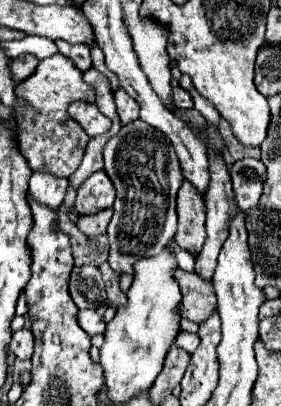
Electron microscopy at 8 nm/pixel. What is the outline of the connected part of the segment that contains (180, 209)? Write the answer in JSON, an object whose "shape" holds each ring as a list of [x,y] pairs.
{"shape":[[[183,180],[177,194],[177,232],[173,240],[193,256],[201,252],[205,242],[205,202],[187,180]]]}

